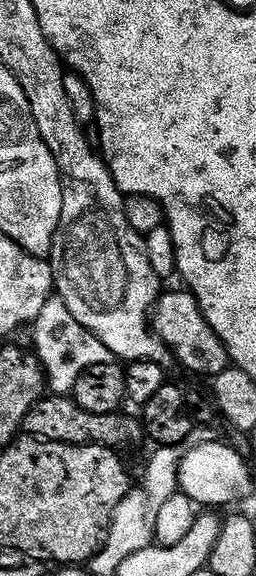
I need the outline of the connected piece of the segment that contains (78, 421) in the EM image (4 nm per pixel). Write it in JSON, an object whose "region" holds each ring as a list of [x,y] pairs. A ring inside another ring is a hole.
{"region":[[[42,395],[41,398],[23,415],[20,432],[42,441],[58,441],[65,444],[99,444],[120,447],[128,441],[142,436],[143,430],[138,418],[124,417],[124,412],[96,413],[83,411],[69,395]]]}

